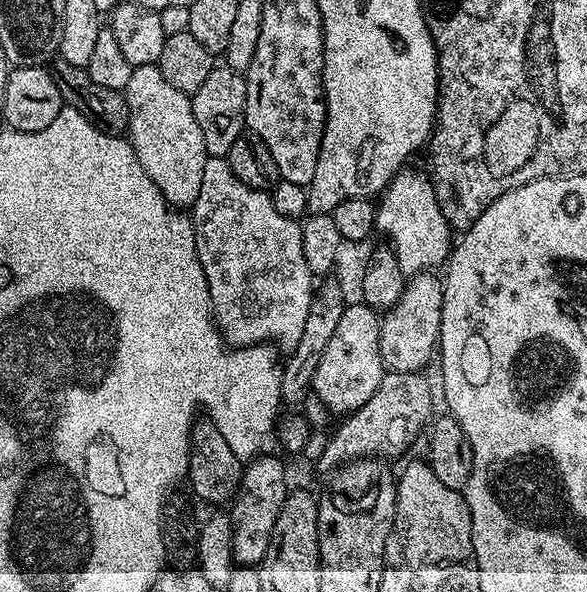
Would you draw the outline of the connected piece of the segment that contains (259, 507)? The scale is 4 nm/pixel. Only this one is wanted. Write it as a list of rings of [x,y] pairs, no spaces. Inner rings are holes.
[[[259,455],[245,462],[238,490],[228,505],[231,523],[233,560],[239,566],[259,566],[268,551],[268,539],[272,527],[276,527],[276,518],[280,516],[280,507],[288,492],[286,469],[274,457]]]

